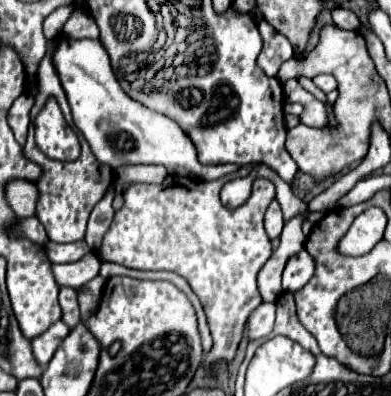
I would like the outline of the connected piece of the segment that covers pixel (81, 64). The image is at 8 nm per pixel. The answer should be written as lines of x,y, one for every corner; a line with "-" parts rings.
63,36
53,60
71,106
73,124
81,130
99,162
109,164
111,168
131,162
161,164
169,174
202,177
204,180
214,180
239,170
240,166
235,164
203,166
197,160
195,144
191,144
189,136
179,128
179,124
175,124
175,120
131,100
121,90
101,40
73,40

